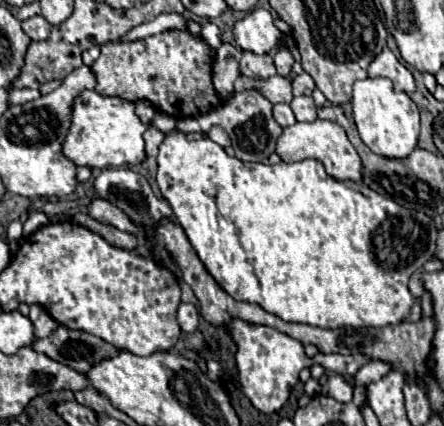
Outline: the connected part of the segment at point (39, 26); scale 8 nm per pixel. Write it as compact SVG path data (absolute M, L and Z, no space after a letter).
M33 16L29 20L21 22L23 32L31 38L31 40L45 40L51 32L51 24L43 18L43 16Z

